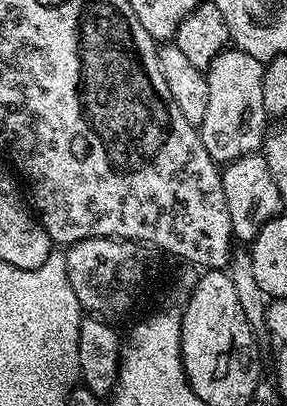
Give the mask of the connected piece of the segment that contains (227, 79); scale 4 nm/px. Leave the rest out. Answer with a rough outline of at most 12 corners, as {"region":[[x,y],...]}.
{"region":[[222,50],[207,67],[198,132],[217,164],[265,141],[260,59]]}

